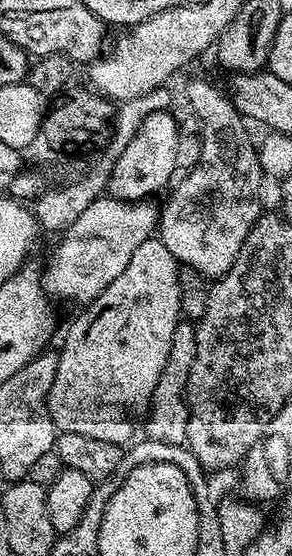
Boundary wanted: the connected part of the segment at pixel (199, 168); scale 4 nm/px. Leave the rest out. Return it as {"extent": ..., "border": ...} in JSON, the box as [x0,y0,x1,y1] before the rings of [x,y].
{"extent":[158,78,264,280],"border":[[[194,78],[184,90],[193,114],[200,119],[200,152],[194,168],[171,189],[168,202],[159,215],[158,238],[181,265],[190,266],[210,280],[228,272],[254,222],[261,217],[260,192],[264,175],[258,151],[246,128],[247,123],[235,108],[230,96],[204,78]]]}

